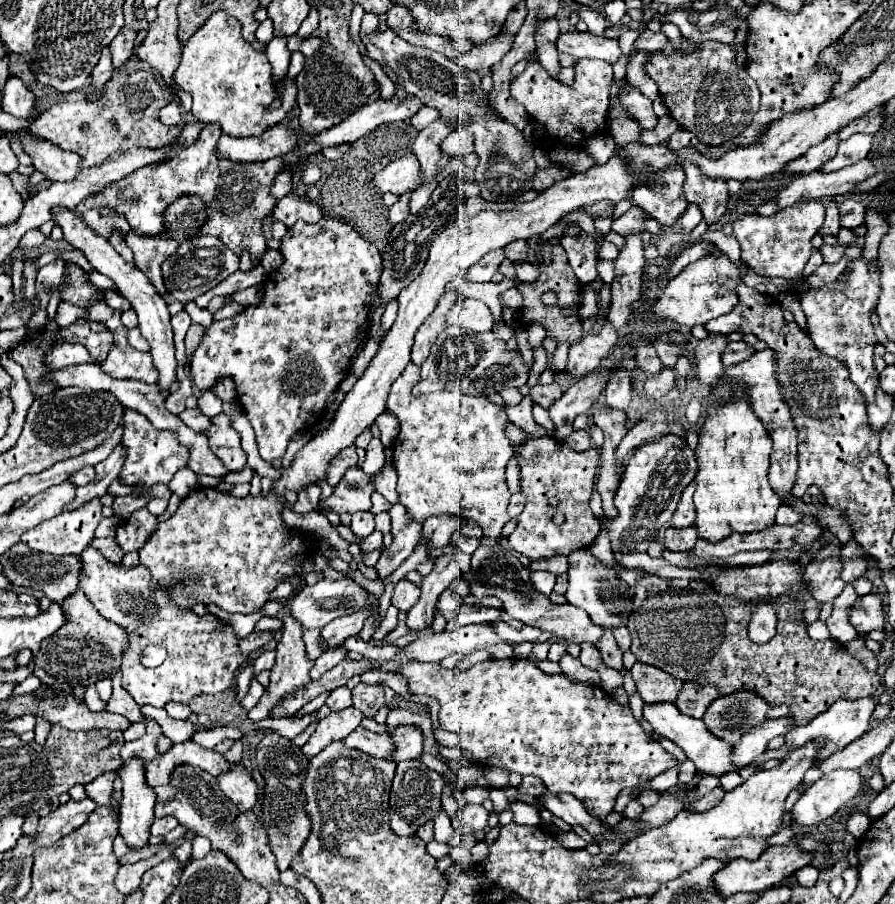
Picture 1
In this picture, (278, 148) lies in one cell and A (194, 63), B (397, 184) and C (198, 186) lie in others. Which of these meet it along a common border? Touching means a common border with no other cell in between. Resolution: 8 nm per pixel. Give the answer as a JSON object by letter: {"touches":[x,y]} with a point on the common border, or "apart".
{"A":{"touches":[252,135]},"B":"apart","C":{"touches":[240,161]}}

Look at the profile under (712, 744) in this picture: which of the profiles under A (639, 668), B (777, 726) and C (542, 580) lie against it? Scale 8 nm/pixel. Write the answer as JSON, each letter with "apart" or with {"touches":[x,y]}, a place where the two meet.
{"A":{"touches":[660,702]},"B":{"touches":[732,759]},"C":"apart"}

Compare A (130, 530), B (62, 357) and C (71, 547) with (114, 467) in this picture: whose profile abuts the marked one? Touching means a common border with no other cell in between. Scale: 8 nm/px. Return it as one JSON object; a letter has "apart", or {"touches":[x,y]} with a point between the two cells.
{"A":"apart","B":"apart","C":{"touches":[82,503]}}

